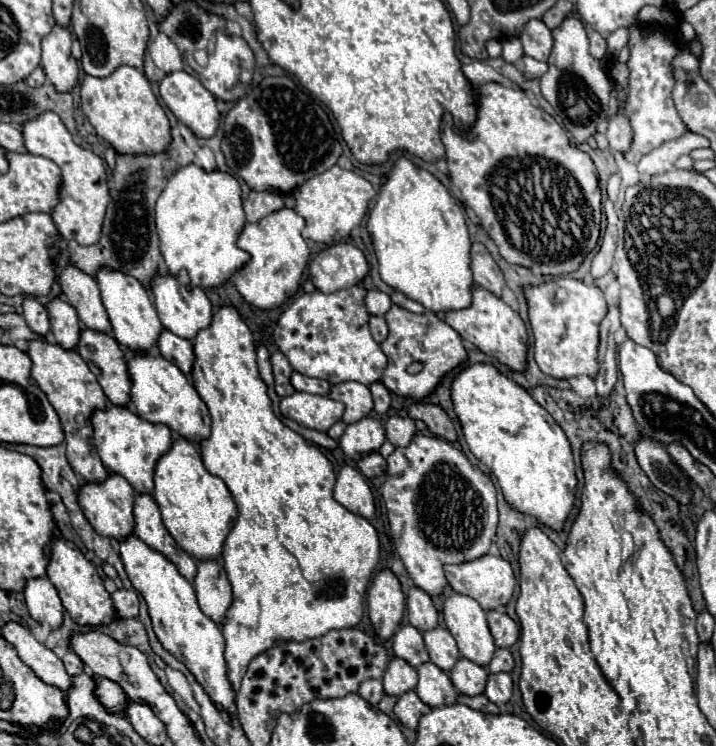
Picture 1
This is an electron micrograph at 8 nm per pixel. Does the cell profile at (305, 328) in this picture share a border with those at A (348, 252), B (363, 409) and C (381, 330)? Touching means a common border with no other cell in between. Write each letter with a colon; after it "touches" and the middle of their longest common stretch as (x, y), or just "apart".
A: touches (338, 289)
B: touches (353, 381)
C: touches (371, 332)

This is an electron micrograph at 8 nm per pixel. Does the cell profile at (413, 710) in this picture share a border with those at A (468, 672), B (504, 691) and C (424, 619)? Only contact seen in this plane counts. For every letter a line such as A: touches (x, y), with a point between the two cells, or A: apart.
A: apart
B: apart
C: apart

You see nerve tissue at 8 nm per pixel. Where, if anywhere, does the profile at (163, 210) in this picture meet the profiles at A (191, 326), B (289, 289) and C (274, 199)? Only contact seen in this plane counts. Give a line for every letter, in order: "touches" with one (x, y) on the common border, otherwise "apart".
A: touches (188, 281)
B: touches (241, 249)
C: touches (244, 211)

